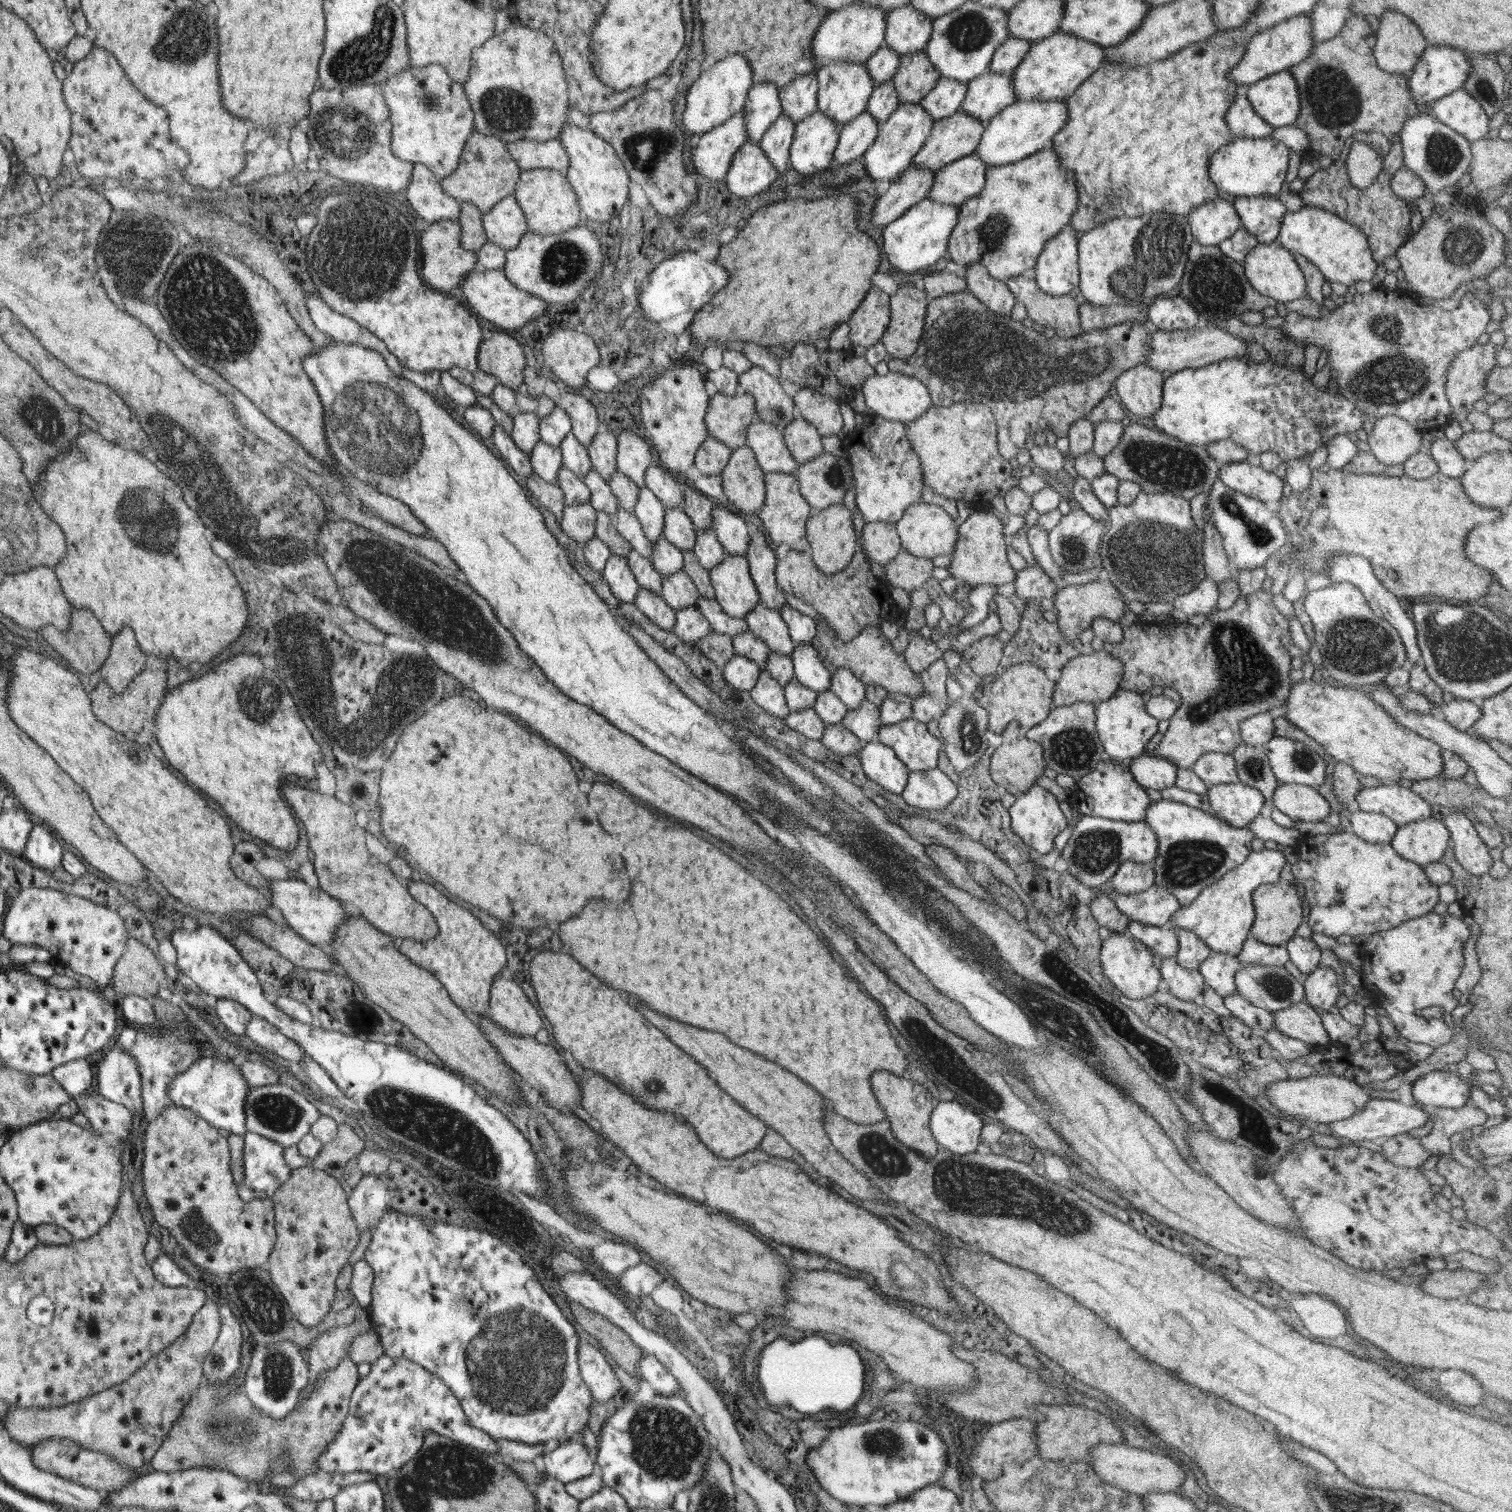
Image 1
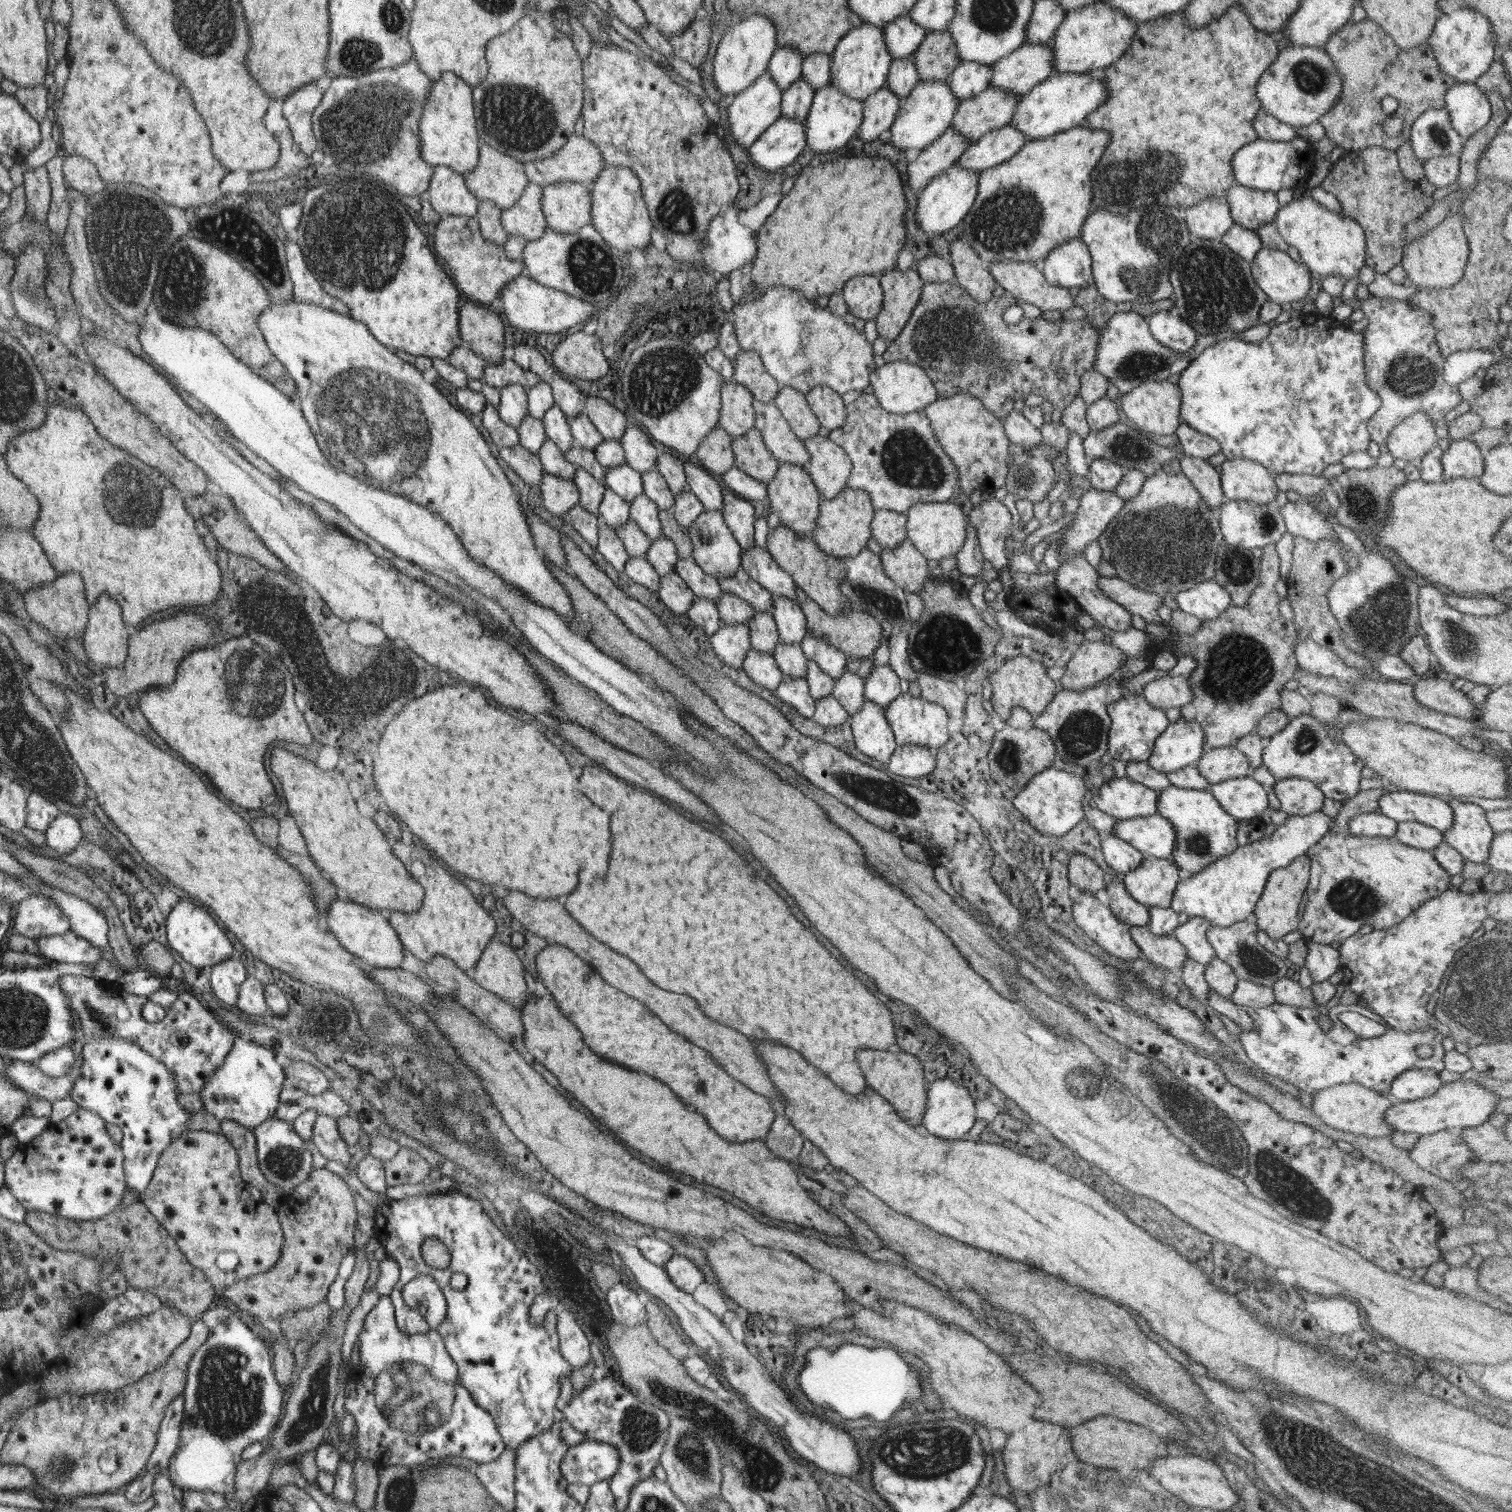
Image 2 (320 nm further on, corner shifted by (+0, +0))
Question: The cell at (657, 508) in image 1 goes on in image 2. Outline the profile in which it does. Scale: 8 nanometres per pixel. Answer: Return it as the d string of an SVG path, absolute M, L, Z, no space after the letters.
M627 463L606 470L605 486L617 492L629 503L640 493L643 493L641 474Z

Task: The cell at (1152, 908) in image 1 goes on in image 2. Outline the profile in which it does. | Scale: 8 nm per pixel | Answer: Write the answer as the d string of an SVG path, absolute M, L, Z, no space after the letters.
M1148 857L1124 875L1123 883L1134 900L1146 906L1168 908L1183 874L1170 859Z

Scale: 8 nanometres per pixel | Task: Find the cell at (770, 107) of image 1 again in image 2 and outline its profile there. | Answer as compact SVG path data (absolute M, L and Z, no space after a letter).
M782 46L774 52L767 71L782 92L802 76L803 60L800 51L794 50L792 46Z

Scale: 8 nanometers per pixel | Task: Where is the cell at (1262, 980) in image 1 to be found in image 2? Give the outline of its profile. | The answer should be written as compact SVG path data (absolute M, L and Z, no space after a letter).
M1250 918L1227 927L1211 926L1206 931L1206 936L1215 950L1215 956L1231 966L1238 979L1247 980L1260 986L1272 987L1274 982L1287 976L1287 967L1283 959L1266 950L1257 941L1258 930L1254 919Z

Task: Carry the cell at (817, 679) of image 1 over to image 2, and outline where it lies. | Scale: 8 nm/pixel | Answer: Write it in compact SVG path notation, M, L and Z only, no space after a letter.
M773 596L773 618L780 640L786 644L800 643L807 633L807 620L797 602Z

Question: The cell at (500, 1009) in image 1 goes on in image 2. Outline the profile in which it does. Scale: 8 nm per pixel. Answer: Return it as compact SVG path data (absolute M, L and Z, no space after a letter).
M492 938L470 973L480 986L499 994L516 1009L526 1006L528 987L524 981L523 961L508 943Z

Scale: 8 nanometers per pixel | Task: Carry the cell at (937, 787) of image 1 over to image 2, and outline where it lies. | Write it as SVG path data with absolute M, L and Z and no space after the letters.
M917 744L897 745L887 762L887 769L906 778L920 778L936 768L933 750Z

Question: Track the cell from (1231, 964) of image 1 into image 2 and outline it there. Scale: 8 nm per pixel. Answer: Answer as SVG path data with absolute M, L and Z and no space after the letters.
M1202 917L1184 919L1185 921L1175 928L1173 934L1186 947L1188 956L1207 966L1216 957L1215 950L1206 936L1206 931L1211 927L1210 921Z

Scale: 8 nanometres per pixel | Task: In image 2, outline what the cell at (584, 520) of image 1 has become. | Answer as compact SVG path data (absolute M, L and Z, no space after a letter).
M544 472L540 483L543 505L554 515L562 516L579 502L580 493L575 482Z

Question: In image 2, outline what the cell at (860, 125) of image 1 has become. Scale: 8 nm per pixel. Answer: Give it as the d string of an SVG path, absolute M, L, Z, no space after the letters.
M888 87L880 88L876 94L868 96L863 101L862 123L857 134L865 142L874 144L890 134L890 127L894 124L896 113L900 109L902 99Z

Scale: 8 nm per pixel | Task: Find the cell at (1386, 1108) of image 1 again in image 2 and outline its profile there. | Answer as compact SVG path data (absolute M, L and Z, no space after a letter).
M1474 1081L1450 1082L1440 1086L1434 1094L1415 1100L1400 1101L1385 1112L1385 1119L1394 1132L1416 1132L1429 1135L1438 1131L1462 1131L1469 1126L1484 1124L1497 1107L1499 1096Z

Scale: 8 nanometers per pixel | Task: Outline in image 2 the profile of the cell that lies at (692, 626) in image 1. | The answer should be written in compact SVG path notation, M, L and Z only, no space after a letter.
M676 571L659 576L659 583L660 590L657 594L661 603L671 608L674 614L686 613L697 598L686 584L686 581L682 580Z

